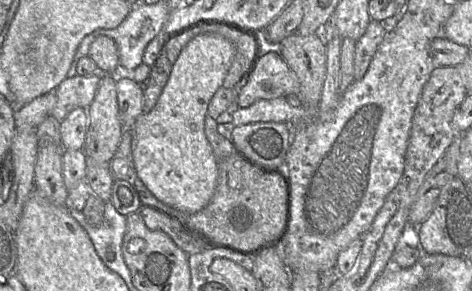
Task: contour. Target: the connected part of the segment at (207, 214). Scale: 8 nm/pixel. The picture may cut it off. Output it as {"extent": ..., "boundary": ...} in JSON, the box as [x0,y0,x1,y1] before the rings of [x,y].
{"extent":[109,117,287,249],"boundary":[[[205,117],[204,131],[217,160],[218,177],[214,194],[205,208],[196,213],[188,213],[159,201],[138,178],[132,156],[133,127],[124,128],[119,146],[109,162],[109,170],[114,180],[125,180],[138,192],[141,205],[160,210],[176,218],[184,228],[199,230],[210,239],[228,243],[240,249],[256,247],[278,235],[283,227],[287,211],[287,192],[284,179],[276,174],[264,172],[249,164],[237,152],[232,141],[217,130],[215,119]]]}

